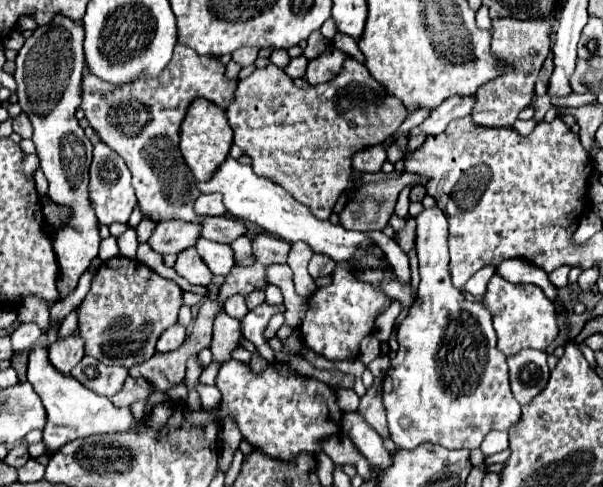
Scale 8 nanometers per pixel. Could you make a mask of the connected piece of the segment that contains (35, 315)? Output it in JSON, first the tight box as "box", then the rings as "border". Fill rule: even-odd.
{"box":[17,297,49,331],"border":[[[27,297],[21,303],[21,309],[17,311],[17,315],[21,317],[23,323],[33,321],[43,331],[47,331],[47,327],[49,327],[49,305],[45,305],[45,301],[41,301],[39,297]]]}

